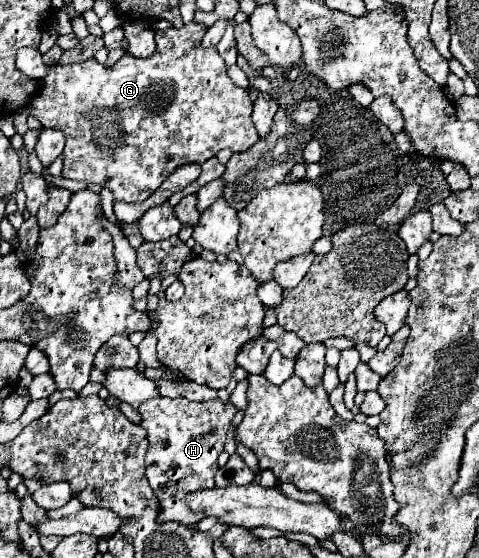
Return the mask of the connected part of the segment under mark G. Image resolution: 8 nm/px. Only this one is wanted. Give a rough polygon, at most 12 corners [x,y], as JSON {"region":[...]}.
{"region":[[206,27],[48,65],[28,111],[62,177],[148,199],[250,149],[252,101]]}

